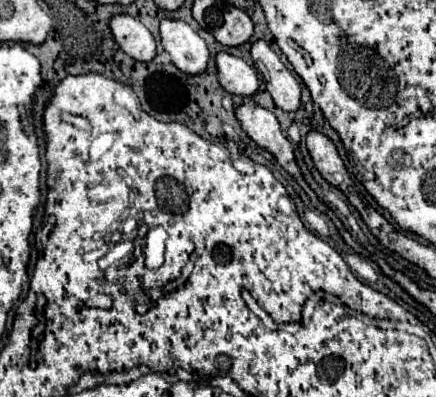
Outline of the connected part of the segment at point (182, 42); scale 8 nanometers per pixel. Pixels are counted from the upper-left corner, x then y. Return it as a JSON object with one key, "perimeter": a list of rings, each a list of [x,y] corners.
{"perimeter":[[[162,19],[160,37],[164,51],[172,57],[172,63],[188,75],[200,75],[208,67],[210,51],[206,41],[184,21]]]}

